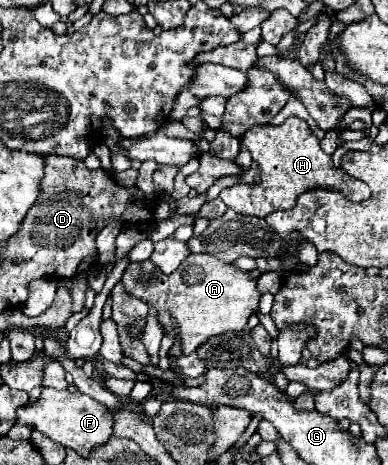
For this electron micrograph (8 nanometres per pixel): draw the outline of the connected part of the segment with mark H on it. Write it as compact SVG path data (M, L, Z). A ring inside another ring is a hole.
M288 117L286 123L278 127L272 127L272 125L256 127L242 137L242 145L252 153L252 159L260 163L262 181L256 187L232 185L220 193L220 199L240 215L264 219L274 211L292 209L296 205L296 199L302 193L312 191L316 187L338 191L354 203L366 201L372 195L370 187L364 181L354 179L342 169L334 167L332 157L322 151L318 137L310 133L308 123L298 117Z

